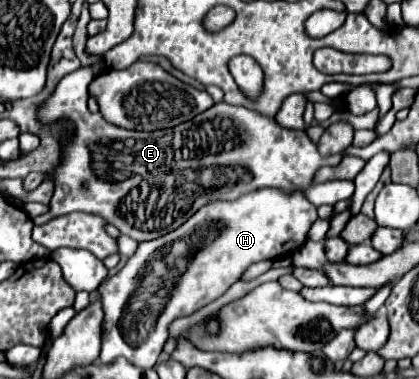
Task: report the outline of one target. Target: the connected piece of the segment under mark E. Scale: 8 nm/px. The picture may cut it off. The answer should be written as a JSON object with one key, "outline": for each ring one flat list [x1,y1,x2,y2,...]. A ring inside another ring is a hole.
{"outline":[[91,67,69,73,39,105,39,123,53,124,64,116,74,122,75,132,62,140,62,158,51,177,57,185,49,205,51,211,32,219,35,225,81,211,103,217,109,225,115,225,121,235,133,237,135,241,149,241,177,229,209,201,233,201,259,187,305,189,307,199,315,207,335,205,353,195,353,181,313,185,315,171,323,165,337,165,337,161,343,159,341,155,323,157,313,141,299,137,295,129,283,129,271,117,221,101,191,121,167,131,127,131,107,123,101,113,89,113,87,85,93,77],[225,133,239,135,239,141,235,141,229,151,221,151,221,135],[273,147,287,147,289,151,279,165,273,161]]}

